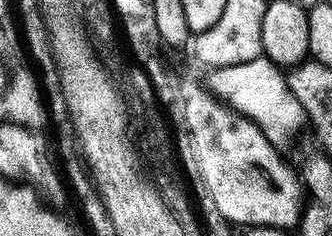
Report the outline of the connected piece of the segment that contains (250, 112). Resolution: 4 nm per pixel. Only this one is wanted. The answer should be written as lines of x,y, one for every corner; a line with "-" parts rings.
264,56
243,62
242,65
213,68
208,75
207,90
233,111
259,126
260,131
278,149
284,149
302,125
305,126
304,110
290,90
285,74

